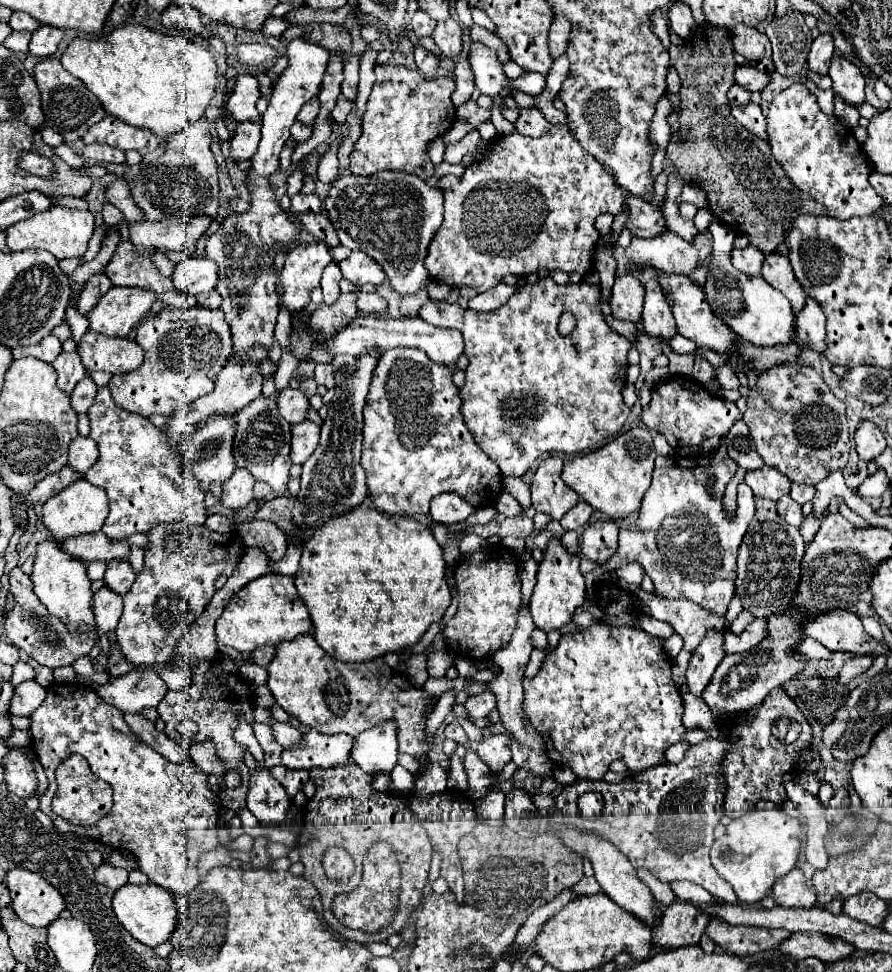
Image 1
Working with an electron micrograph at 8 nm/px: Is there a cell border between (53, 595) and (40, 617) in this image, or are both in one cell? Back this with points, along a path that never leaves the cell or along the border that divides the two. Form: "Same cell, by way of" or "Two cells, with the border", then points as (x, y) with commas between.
Two cells, with the border (30, 576), (35, 593), (43, 602), (43, 605), (47, 606), (51, 615), (61, 619), (67, 625), (70, 634), (90, 633), (92, 630), (97, 629)

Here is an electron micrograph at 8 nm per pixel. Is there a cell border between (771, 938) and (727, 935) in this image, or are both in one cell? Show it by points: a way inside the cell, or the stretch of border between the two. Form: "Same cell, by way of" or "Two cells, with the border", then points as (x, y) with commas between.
Same cell, by way of (749, 934)

